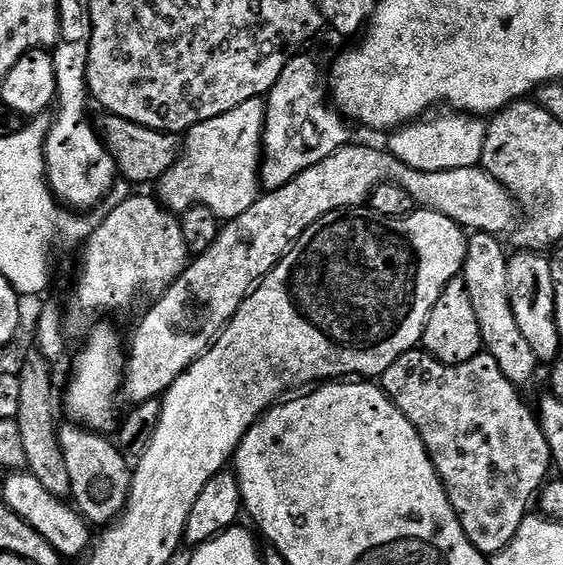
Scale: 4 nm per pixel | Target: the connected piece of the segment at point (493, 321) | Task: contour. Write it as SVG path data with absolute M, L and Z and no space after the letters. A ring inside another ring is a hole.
M474 232L465 246L465 267L463 280L467 295L471 295L471 307L475 307L475 319L479 319L479 331L484 352L499 363L499 371L512 385L524 387L539 368L535 351L523 339L515 311L511 311L511 295L507 295L507 263L509 257L492 233Z

